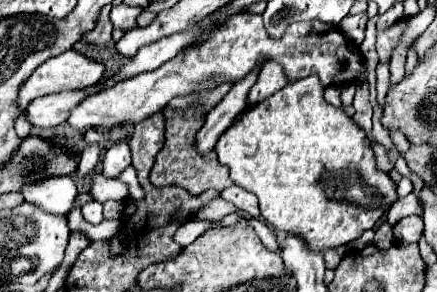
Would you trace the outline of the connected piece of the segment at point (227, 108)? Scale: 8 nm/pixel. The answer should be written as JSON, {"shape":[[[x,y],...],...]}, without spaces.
{"shape":[[[259,65],[259,69],[255,69],[255,73],[249,73],[247,77],[243,77],[243,81],[237,81],[231,87],[231,91],[223,97],[223,101],[209,111],[205,125],[197,133],[197,149],[201,153],[207,153],[209,149],[213,149],[215,141],[221,137],[221,133],[227,131],[229,125],[235,121],[235,117],[245,111],[247,95],[251,91],[251,87],[255,85],[261,67],[263,65]]]}

